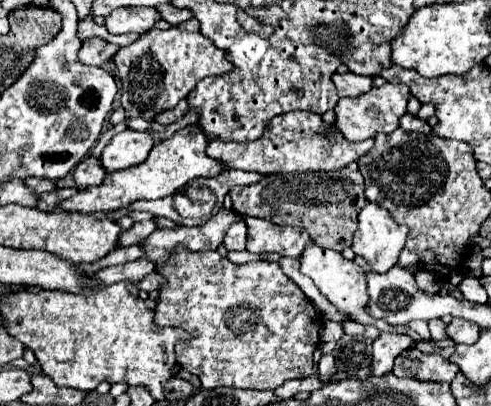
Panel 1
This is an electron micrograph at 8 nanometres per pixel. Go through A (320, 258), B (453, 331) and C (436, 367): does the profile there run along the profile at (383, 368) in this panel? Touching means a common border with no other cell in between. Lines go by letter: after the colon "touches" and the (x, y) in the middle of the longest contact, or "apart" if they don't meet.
A: touches (400, 333)
B: apart
C: touches (399, 354)

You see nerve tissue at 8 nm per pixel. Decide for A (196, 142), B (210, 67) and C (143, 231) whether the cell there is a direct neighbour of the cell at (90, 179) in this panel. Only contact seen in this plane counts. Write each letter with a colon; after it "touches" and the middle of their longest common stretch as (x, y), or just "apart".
A: touches (93, 185)
B: apart
C: apart

